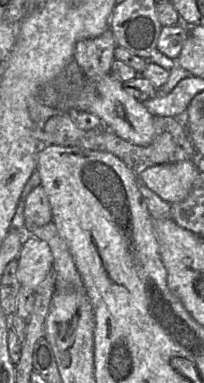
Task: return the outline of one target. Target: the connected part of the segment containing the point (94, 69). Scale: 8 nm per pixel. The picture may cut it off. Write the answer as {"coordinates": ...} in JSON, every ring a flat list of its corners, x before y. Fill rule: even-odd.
{"coordinates":[[111,29,98,37,79,41,74,50,74,60,85,80,99,80,111,74,117,43]]}

